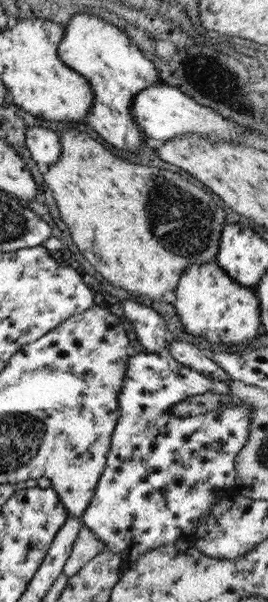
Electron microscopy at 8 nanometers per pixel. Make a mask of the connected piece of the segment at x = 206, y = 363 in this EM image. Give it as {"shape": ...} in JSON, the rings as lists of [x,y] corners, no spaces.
{"shape":[[[168,341],[166,343],[167,355],[171,356],[177,363],[210,375],[213,379],[221,380],[227,385],[230,381],[228,375],[210,358],[206,352],[184,341]]]}

